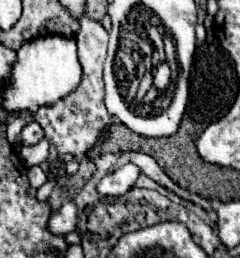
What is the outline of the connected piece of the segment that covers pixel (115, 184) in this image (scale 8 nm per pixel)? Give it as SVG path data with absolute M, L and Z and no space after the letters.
M124 164L100 180L98 192L102 196L122 196L134 186L138 174L140 174L140 168L136 164Z

